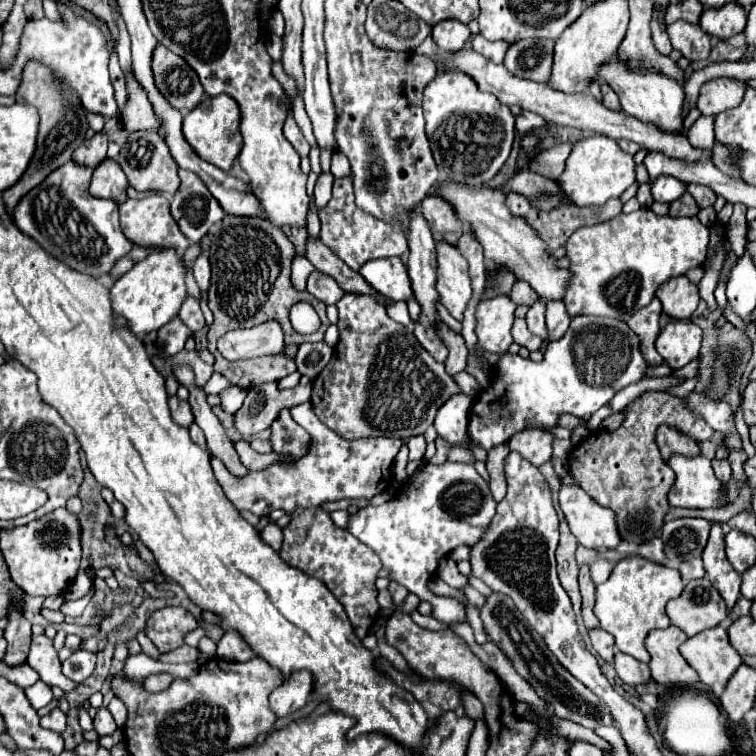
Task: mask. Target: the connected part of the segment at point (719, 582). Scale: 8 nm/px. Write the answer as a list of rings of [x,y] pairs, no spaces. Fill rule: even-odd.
[[[719,526],[711,528],[711,536],[709,536],[709,544],[703,550],[703,564],[705,564],[705,572],[711,580],[711,584],[719,590],[721,598],[727,604],[727,610],[731,612],[731,608],[737,604],[739,600],[739,584],[741,584],[741,576],[733,570],[731,562],[727,562],[725,556],[725,542],[723,542],[723,532]]]

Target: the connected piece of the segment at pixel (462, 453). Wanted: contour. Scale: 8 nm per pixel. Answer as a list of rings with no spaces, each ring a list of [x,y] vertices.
[[[449,448],[447,456],[449,456],[449,460],[455,460],[455,462],[471,462],[471,464],[475,462],[475,458],[473,458],[471,450],[459,450],[459,448]]]

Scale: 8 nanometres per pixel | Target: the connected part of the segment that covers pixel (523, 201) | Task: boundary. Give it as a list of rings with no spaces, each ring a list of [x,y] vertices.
[[[507,192],[507,206],[511,210],[511,214],[523,218],[537,234],[539,238],[547,244],[549,252],[555,252],[557,248],[561,248],[567,238],[577,230],[577,228],[583,228],[583,226],[593,226],[593,224],[599,224],[599,222],[605,222],[605,220],[611,220],[615,218],[621,210],[623,210],[623,202],[619,198],[611,198],[609,202],[605,202],[603,206],[587,206],[587,208],[581,208],[573,202],[567,202],[563,206],[559,206],[559,210],[551,210],[551,212],[539,212],[539,210],[531,210],[529,206],[529,200],[523,196],[523,194],[517,194],[517,192]]]

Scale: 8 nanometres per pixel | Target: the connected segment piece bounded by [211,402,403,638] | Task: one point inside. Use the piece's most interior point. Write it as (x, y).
(333, 468)

